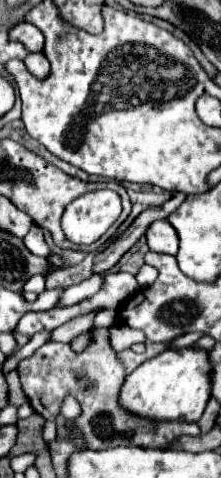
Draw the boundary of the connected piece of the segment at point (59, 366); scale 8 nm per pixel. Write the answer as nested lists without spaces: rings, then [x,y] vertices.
[[[107,329],[93,331],[93,343],[83,351],[71,351],[69,343],[45,343],[39,347],[33,357],[19,363],[23,391],[29,397],[31,407],[45,419],[55,419],[59,433],[65,435],[67,419],[61,415],[61,405],[67,395],[75,397],[81,405],[81,415],[73,419],[73,425],[79,429],[77,441],[85,449],[107,449],[119,445],[135,445],[143,449],[171,449],[173,441],[183,435],[199,435],[197,423],[173,421],[173,423],[149,423],[143,421],[125,409],[119,407],[117,395],[125,381],[125,369],[117,359],[117,353],[109,347]]]

